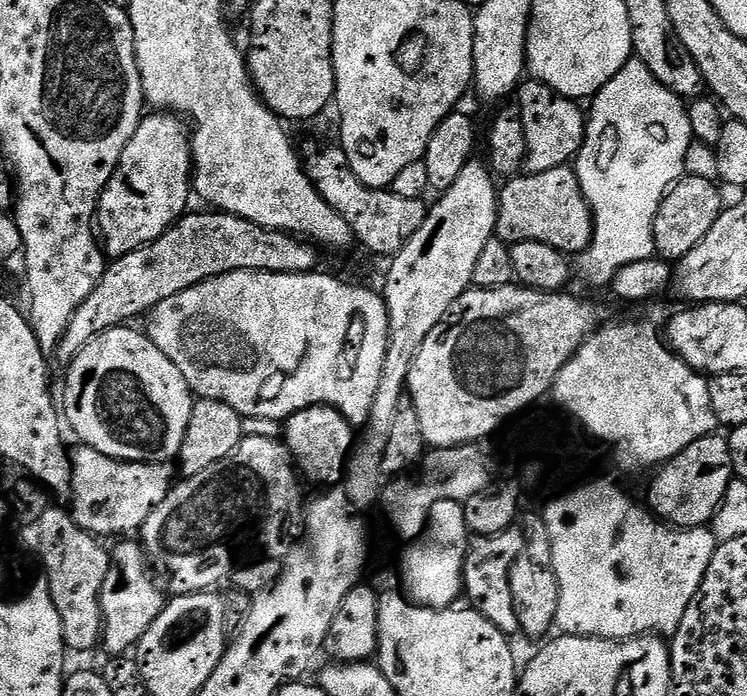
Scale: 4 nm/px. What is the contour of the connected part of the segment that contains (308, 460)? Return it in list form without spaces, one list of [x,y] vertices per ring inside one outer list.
[[[315,404],[312,408],[298,410],[283,421],[282,428],[283,443],[288,449],[295,471],[301,477],[304,475],[316,480],[319,476],[330,475],[335,468],[343,469],[354,448],[354,425],[339,410],[329,408],[326,404]]]

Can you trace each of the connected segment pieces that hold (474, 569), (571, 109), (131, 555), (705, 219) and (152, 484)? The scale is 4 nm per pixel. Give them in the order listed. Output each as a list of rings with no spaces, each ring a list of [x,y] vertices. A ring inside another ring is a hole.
[[[513,526],[502,530],[502,534],[493,536],[472,536],[468,541],[468,551],[464,553],[464,591],[463,595],[468,596],[467,603],[475,608],[477,612],[486,617],[498,630],[506,634],[516,634],[520,632],[518,617],[514,614],[514,599],[510,588],[510,572],[514,566],[515,557],[521,554],[524,546],[524,530],[520,526]],[[495,544],[504,544],[504,564],[500,568],[500,576],[488,572],[488,548]]]
[[[528,78],[521,83],[518,89],[518,97],[520,96],[520,101],[518,101],[518,107],[520,113],[522,114],[522,126],[526,130],[526,158],[524,159],[523,171],[527,174],[540,174],[542,170],[552,170],[554,168],[563,168],[569,162],[575,161],[578,153],[580,153],[580,148],[584,145],[584,130],[586,127],[586,112],[585,109],[580,109],[581,105],[577,101],[570,97],[560,96],[559,93],[551,89],[550,86],[542,83],[540,80],[533,78]]]
[[[132,538],[121,539],[117,544],[120,545],[116,549],[111,549],[108,577],[100,591],[100,613],[104,619],[102,648],[105,648],[108,656],[131,653],[139,644],[142,634],[150,630],[154,618],[162,614],[166,603],[165,589],[156,588],[152,581],[153,573],[143,544]]]
[[[685,174],[668,189],[658,206],[658,214],[654,214],[654,246],[659,259],[669,262],[681,260],[690,254],[690,250],[694,250],[694,246],[698,246],[698,242],[702,242],[702,238],[706,238],[706,234],[710,234],[710,226],[718,222],[726,207],[726,200],[716,189],[717,181],[712,180]]]
[[[87,446],[73,447],[72,491],[76,501],[70,504],[78,527],[97,538],[124,538],[143,528],[146,518],[170,494],[174,477],[171,463],[143,464],[133,460],[115,460]],[[133,531],[133,532],[132,532]]]

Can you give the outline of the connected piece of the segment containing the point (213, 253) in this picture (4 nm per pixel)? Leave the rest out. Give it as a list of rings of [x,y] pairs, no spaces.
[[[204,210],[208,212],[192,212],[180,217],[172,227],[168,228],[163,234],[159,236],[154,242],[150,242],[146,246],[142,246],[138,250],[134,250],[125,256],[117,256],[105,267],[102,278],[98,282],[98,286],[94,286],[94,290],[90,294],[90,298],[86,298],[86,302],[82,302],[82,306],[78,306],[78,310],[74,314],[74,318],[70,322],[70,326],[66,330],[66,334],[60,339],[60,346],[54,353],[54,359],[57,360],[61,366],[67,366],[74,362],[74,358],[79,354],[85,346],[90,342],[94,342],[94,338],[98,338],[106,330],[111,328],[118,328],[132,322],[135,316],[143,317],[145,314],[151,313],[152,309],[158,306],[158,302],[166,302],[166,298],[174,298],[174,294],[182,294],[182,290],[190,290],[190,286],[200,284],[204,280],[209,280],[215,276],[222,274],[230,274],[231,272],[273,272],[274,274],[298,274],[299,272],[315,272],[318,264],[316,264],[316,252],[318,252],[317,245],[309,242],[307,239],[292,236],[288,232],[279,232],[274,228],[263,228],[254,222],[250,222],[241,216],[235,216],[229,212],[221,212],[219,210]]]

